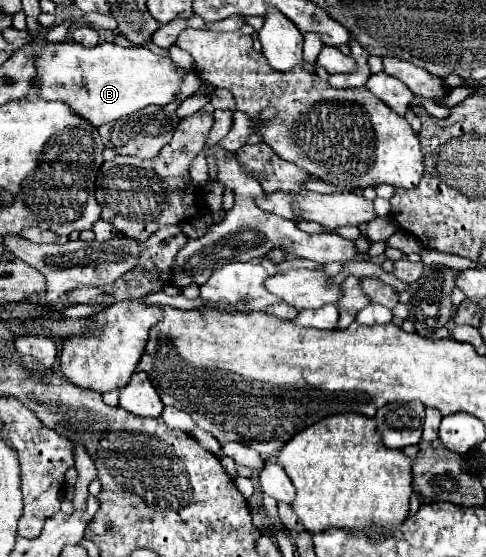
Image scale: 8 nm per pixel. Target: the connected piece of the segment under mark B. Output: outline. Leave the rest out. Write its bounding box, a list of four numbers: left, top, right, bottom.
[33,38,183,126]

